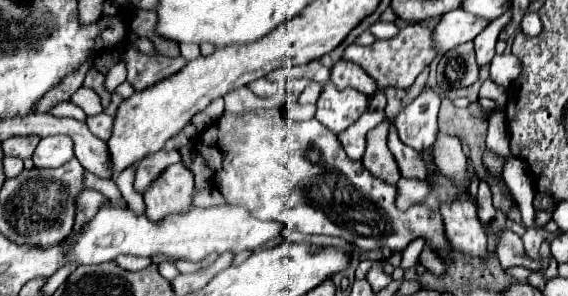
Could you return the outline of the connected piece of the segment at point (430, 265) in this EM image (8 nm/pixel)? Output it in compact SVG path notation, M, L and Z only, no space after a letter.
M428 246L424 248L424 252L422 252L422 256L420 256L420 264L422 264L428 272L432 272L434 276L438 276L438 278L444 276L444 262L442 262Z

